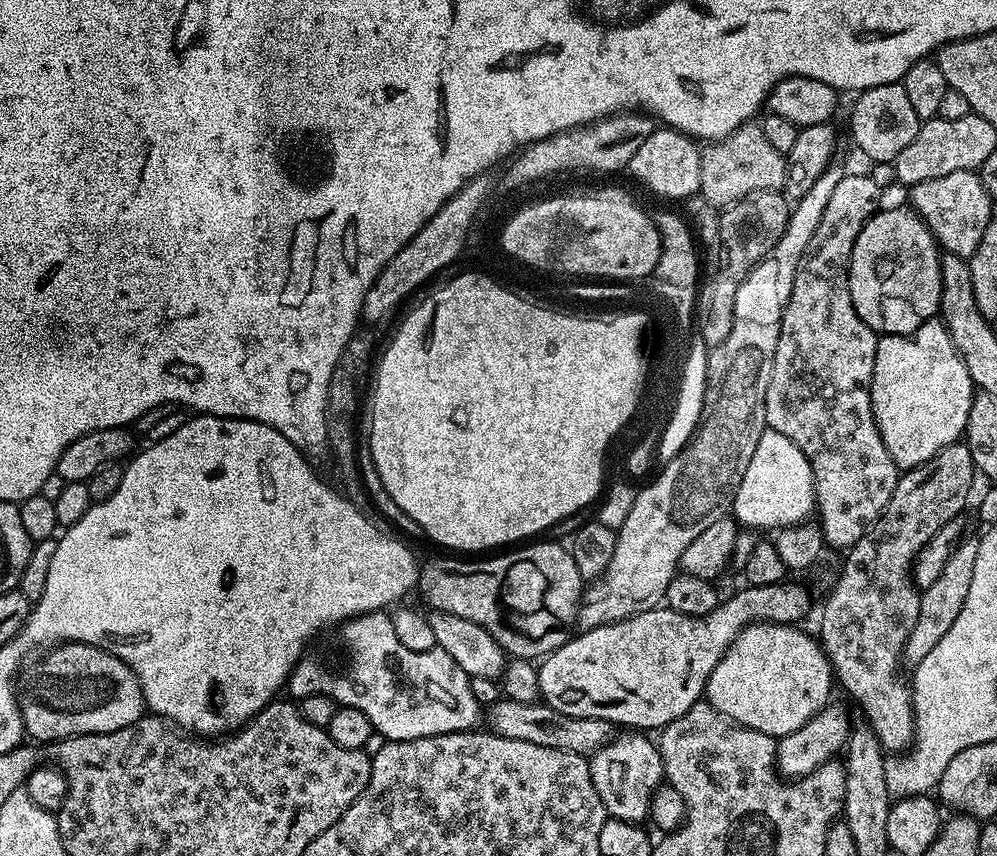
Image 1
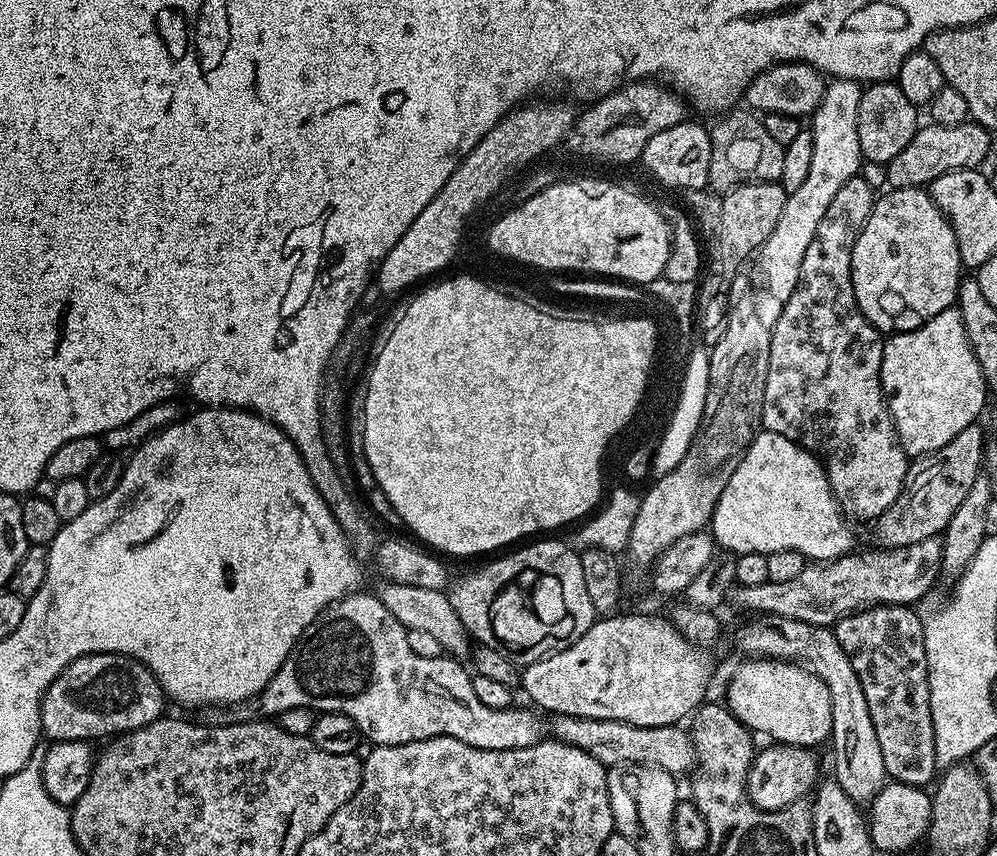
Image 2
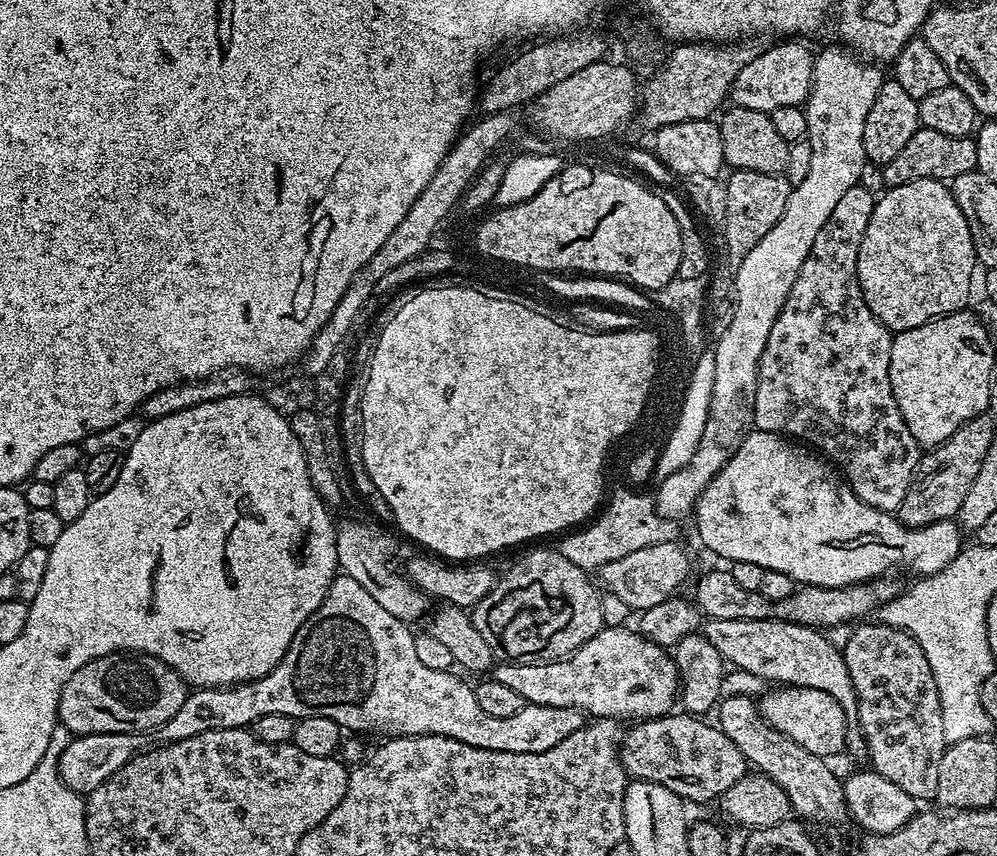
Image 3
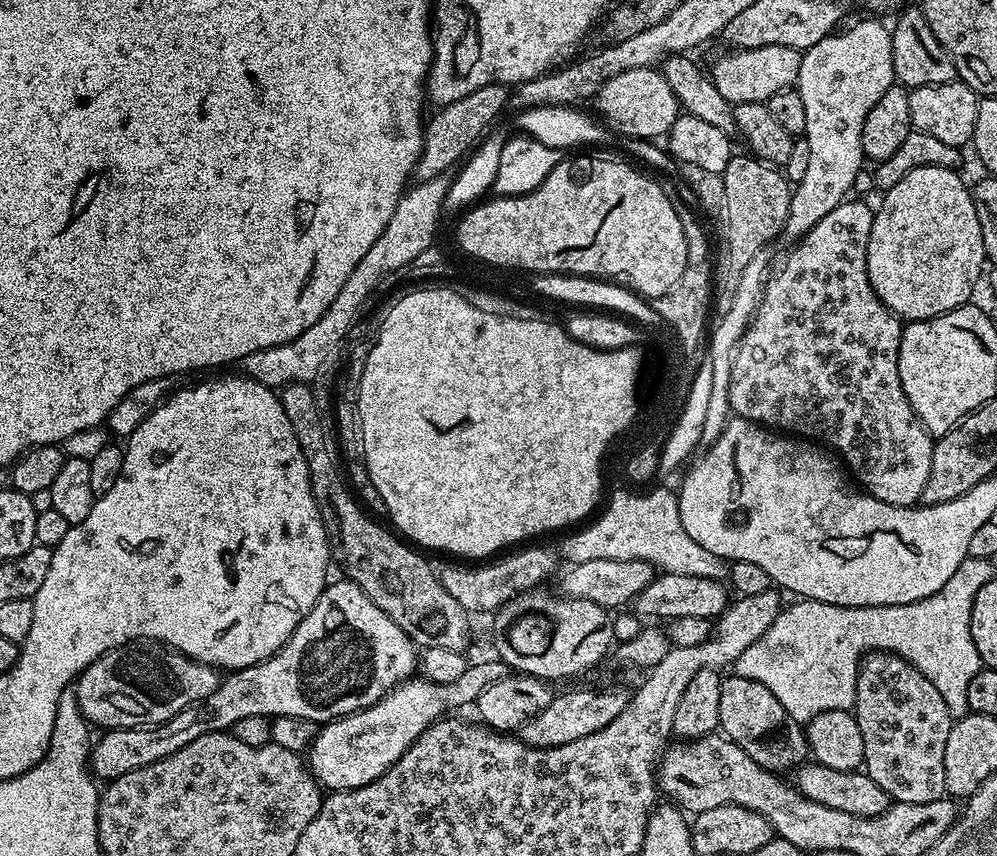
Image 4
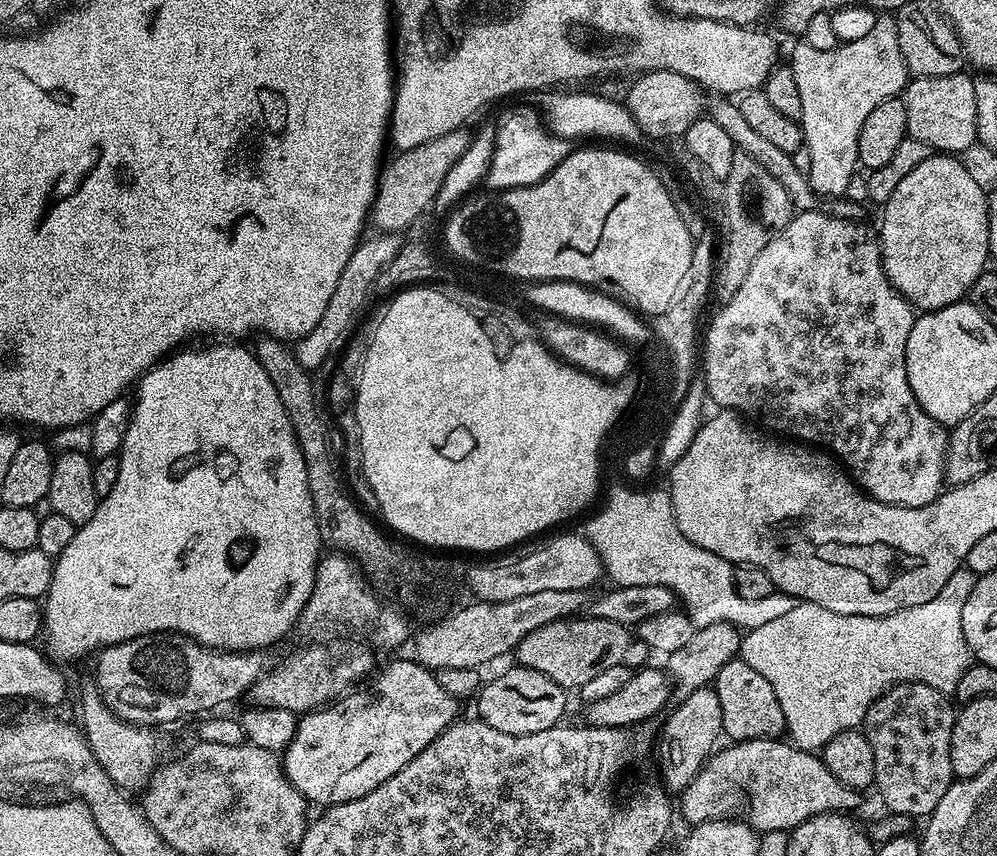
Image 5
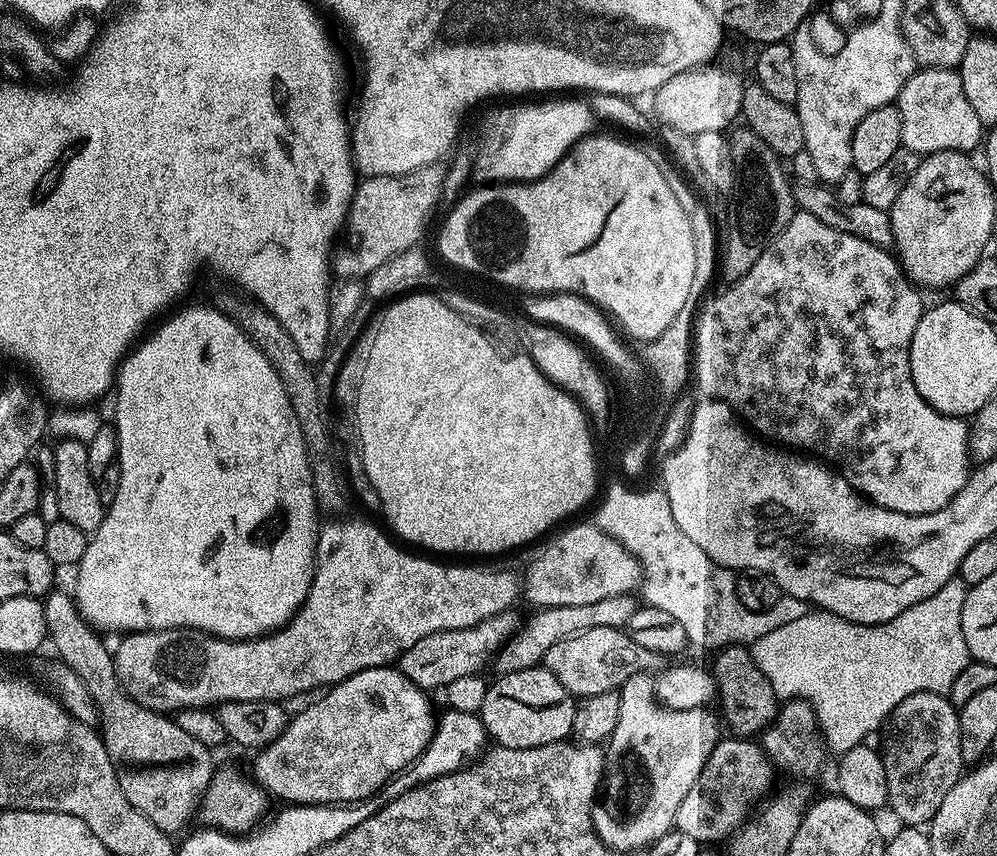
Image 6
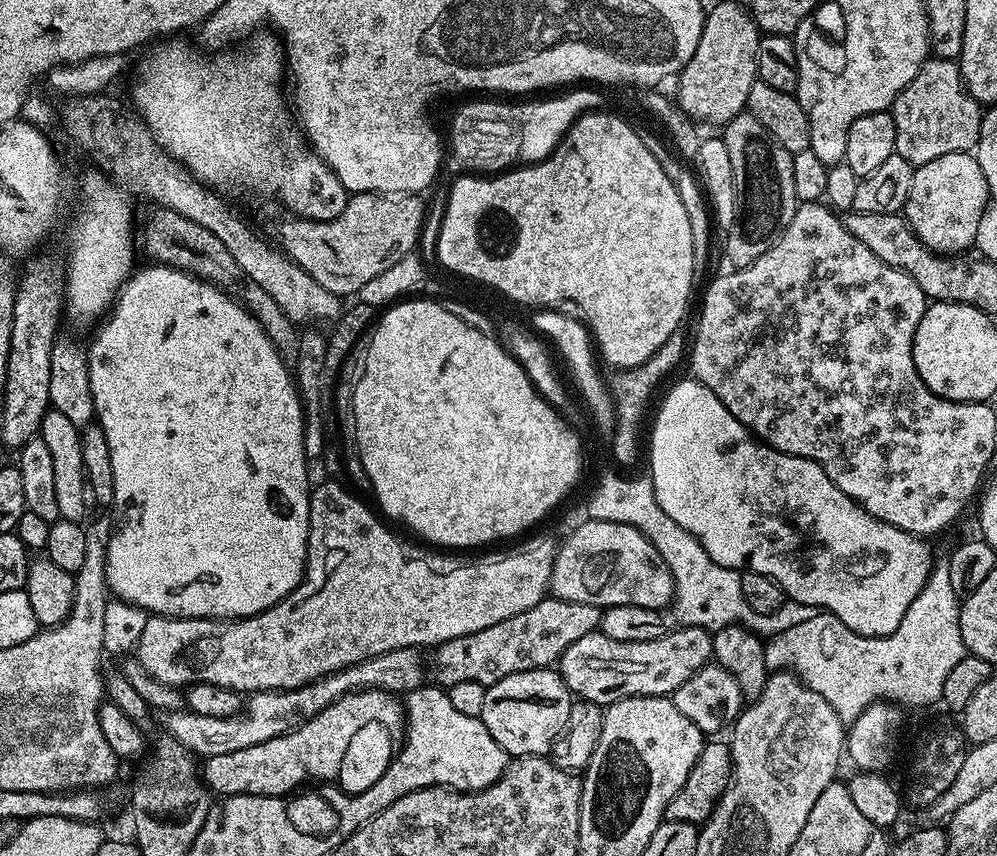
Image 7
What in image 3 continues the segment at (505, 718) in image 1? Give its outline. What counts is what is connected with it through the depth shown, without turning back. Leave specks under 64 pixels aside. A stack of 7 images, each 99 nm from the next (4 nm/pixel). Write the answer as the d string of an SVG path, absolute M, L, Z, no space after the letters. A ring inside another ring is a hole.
M683 710L667 716L653 716L651 720L641 720L632 729L623 733L618 745L620 764L632 780L654 782L658 786L666 786L666 790L674 790L685 802L693 800L696 804L704 804L707 800L719 801L721 794L730 790L749 771L750 765L745 760L742 750L726 738L726 734L715 723L707 724L707 719Z

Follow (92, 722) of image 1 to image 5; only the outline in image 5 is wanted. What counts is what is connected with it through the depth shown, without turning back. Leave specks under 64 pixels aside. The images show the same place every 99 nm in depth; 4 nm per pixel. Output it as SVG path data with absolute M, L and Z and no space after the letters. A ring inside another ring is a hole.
M154 632L151 636L136 636L121 644L109 644L99 656L94 683L100 691L100 697L110 710L114 710L114 714L118 714L118 718L141 726L172 724L175 720L184 720L199 712L211 713L216 710L211 708L243 697L254 686L254 682L258 682L258 678L264 675L270 664L263 651L222 652L218 648L199 644L197 640L183 636L180 632Z

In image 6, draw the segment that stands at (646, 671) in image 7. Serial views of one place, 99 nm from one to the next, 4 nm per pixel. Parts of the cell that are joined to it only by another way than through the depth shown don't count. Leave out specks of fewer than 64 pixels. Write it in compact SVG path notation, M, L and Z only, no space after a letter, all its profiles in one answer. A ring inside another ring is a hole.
M595 628L586 630L550 649L543 658L549 672L554 673L558 682L577 698L597 696L613 691L633 675L636 663L640 660L642 649L635 644L627 631L618 628Z

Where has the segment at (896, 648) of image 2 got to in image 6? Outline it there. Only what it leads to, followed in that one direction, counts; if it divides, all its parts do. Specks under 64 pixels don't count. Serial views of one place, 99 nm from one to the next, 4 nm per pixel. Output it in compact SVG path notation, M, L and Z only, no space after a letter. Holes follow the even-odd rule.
M915 692L894 706L886 721L892 748L883 749L887 807L904 826L924 826L934 818L942 798L960 781L966 764L960 754L960 713L947 695Z

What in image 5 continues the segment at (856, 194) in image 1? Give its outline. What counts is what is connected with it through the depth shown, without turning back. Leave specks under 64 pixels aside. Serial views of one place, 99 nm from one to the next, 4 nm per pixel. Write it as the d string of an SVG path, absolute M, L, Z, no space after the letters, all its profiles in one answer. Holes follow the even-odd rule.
M823 210L796 212L792 217L792 221L790 221L777 236L770 238L770 242L766 242L765 248L762 249L762 254L758 254L758 258L754 258L754 262L750 266L750 271L747 272L746 278L742 282L742 286L738 286L738 294L734 294L734 298L723 301L723 303L719 305L720 309L717 310L716 317L713 318L712 325L708 328L708 333L706 333L705 336L703 333L704 374L702 374L702 381L706 389L707 399L711 401L711 403L713 400L714 403L720 404L716 406L719 406L721 409L731 410L741 417L747 418L749 421L761 420L761 422L765 424L765 426L763 425L765 429L773 428L773 430L768 429L773 433L784 434L780 432L789 432L789 434L792 435L789 437L795 438L797 441L807 442L809 445L819 446L821 449L827 450L845 469L847 469L853 481L855 481L867 495L873 496L875 500L880 500L883 504L893 504L894 506L902 506L904 508L920 508L924 504L932 504L936 501L936 499L940 497L942 489L945 487L944 459L948 453L948 437L950 432L945 425L940 424L934 418L930 418L930 414L926 414L926 410L922 410L922 406L918 406L918 402L914 398L914 390L910 390L910 382L906 374L906 338L910 338L910 330L912 329L912 321L914 319L914 309L912 305L909 304L908 299L900 295L899 290L886 278L884 268L880 264L880 246L877 237L873 235L873 233L871 236L863 226L863 223L854 220L843 220L838 216L829 214L827 211L824 213Z

